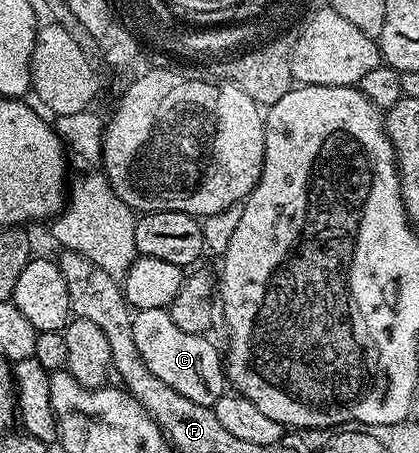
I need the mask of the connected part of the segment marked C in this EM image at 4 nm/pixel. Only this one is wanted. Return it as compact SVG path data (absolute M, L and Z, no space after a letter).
M156 308L137 312L133 318L133 337L135 338L135 350L139 350L147 370L151 370L151 374L155 374L155 378L167 382L167 386L171 386L171 390L179 390L179 394L183 394L183 398L191 398L191 402L211 406L220 396L226 395L227 377L222 353L217 353L217 348L209 341L208 335L187 334L171 318L168 310Z

